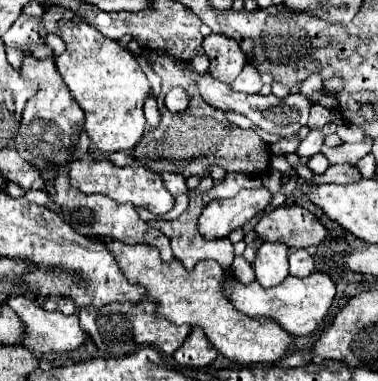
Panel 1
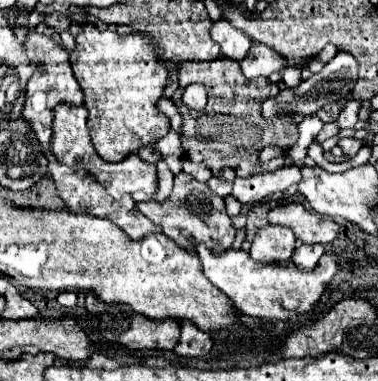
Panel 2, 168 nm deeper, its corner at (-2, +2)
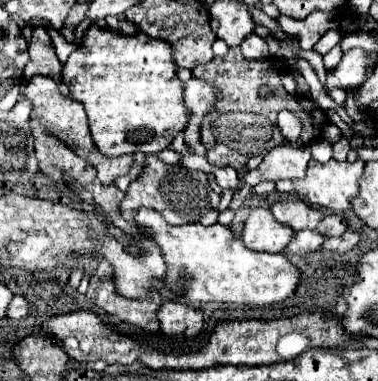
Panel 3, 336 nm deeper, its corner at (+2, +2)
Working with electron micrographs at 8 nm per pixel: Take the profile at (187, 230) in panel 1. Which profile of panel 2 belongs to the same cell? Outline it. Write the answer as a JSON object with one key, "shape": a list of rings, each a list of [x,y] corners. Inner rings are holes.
{"shape":[[[178,173],[174,177],[174,191],[164,203],[144,201],[138,203],[138,211],[146,215],[150,221],[158,223],[166,237],[170,237],[178,247],[188,251],[194,251],[194,245],[204,243],[210,245],[214,253],[220,253],[222,249],[232,247],[232,241],[236,237],[236,229],[226,213],[224,199],[214,195],[206,183],[200,183],[186,173]]]}

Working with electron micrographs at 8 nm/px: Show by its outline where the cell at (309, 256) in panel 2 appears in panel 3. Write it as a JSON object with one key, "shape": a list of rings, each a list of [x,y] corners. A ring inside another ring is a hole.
{"shape":[[[298,231],[294,233],[292,241],[288,243],[286,247],[286,255],[308,255],[312,251],[318,251],[322,247],[322,241],[324,237],[320,233],[314,233],[314,231]]]}

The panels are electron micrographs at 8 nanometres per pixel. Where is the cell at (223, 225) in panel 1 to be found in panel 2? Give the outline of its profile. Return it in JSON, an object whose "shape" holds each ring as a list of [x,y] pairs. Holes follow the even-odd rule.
{"shape":[[[282,167],[274,173],[262,173],[248,179],[236,177],[232,195],[240,205],[258,205],[264,197],[286,191],[290,185],[300,181],[300,169],[298,167]]]}

